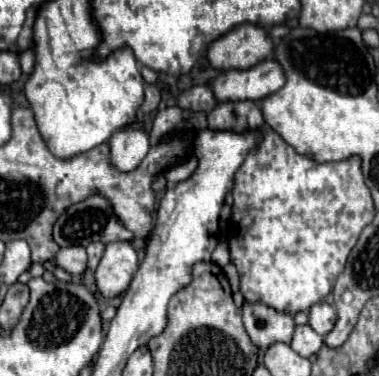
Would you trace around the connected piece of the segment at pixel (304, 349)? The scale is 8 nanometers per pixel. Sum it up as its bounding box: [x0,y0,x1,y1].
[290,325,324,357]

